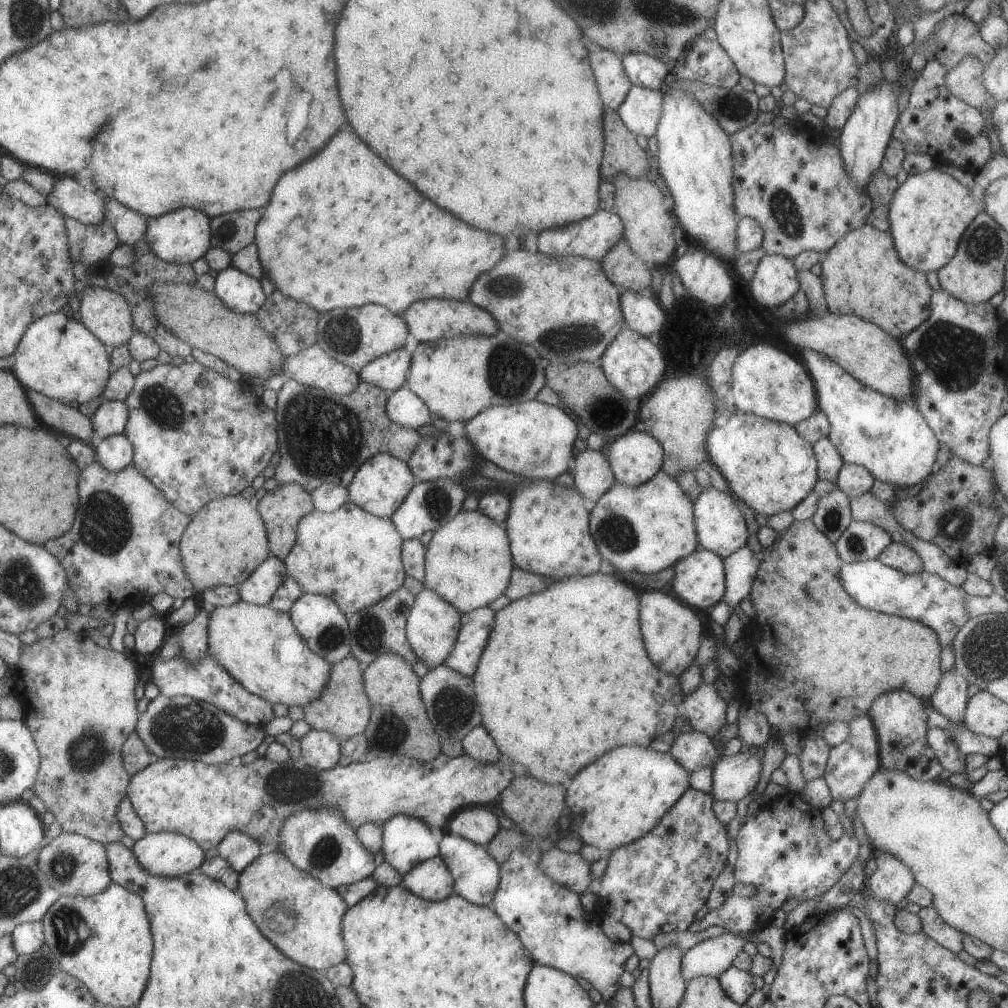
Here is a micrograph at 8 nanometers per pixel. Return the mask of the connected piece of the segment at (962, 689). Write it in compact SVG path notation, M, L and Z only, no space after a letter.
M956 668L943 672L940 685L931 697L932 707L951 722L964 722L968 700L968 680L964 680Z

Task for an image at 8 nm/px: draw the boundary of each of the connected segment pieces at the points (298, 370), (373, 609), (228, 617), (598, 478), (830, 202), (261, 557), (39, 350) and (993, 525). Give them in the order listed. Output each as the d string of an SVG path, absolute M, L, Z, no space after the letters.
M317 345L284 358L282 372L300 384L342 396L356 390L361 381L353 368L334 360Z
M402 585L398 590L379 600L376 604L347 617L351 636L351 654L359 660L363 672L379 655L386 654L386 652L394 652L412 665L420 660L416 656L416 652L412 650L406 636L407 620L414 602L415 596Z
M244 601L229 607L213 607L208 613L209 654L248 692L270 704L279 702L286 706L305 707L326 686L332 665L309 649L308 644L293 625L290 613L278 612L269 605L253 605Z
M589 447L578 454L576 468L569 476L569 480L574 484L578 492L584 496L589 506L596 504L600 500L600 496L603 496L604 492L608 492L616 482L605 451L596 452L596 450L592 450Z
M754 121L750 126L739 130L731 137L732 148L732 188L734 188L734 212L736 216L741 218L750 217L758 224L763 230L763 250L768 255L781 255L790 260L794 260L805 251L815 251L820 254L828 253L830 248L833 248L848 232L853 232L862 226L865 226L868 220L868 214L872 212L872 200L868 195L867 189L858 186L850 176L848 170L844 168L844 160L840 154L840 148L835 145L828 145L825 141L825 135L817 135L815 131L798 121L787 121L780 128L776 128L773 124L760 125Z
M241 495L220 497L192 517L181 538L182 562L198 592L217 586L239 587L271 556L267 526L254 502Z
M58 311L28 326L13 352L15 364L11 370L26 389L67 405L70 402L81 405L103 394L113 372L109 350L80 321Z
M952 455L946 466L927 479L920 494L896 501L890 508L898 524L908 533L932 542L953 561L967 565L975 555L991 554L995 550L994 536L1003 514L991 494L994 479L988 468L974 466Z

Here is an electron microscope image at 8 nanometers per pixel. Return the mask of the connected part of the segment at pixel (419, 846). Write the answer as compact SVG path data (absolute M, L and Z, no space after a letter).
M396 815L382 827L385 860L402 878L416 865L439 855L439 844L420 819Z

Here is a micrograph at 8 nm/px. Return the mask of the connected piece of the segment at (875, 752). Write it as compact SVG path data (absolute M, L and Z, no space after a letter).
M868 714L853 718L849 723L851 737L836 747L831 747L824 778L831 790L832 796L837 801L845 803L864 790L868 780L878 772L881 767L879 745L874 722Z

